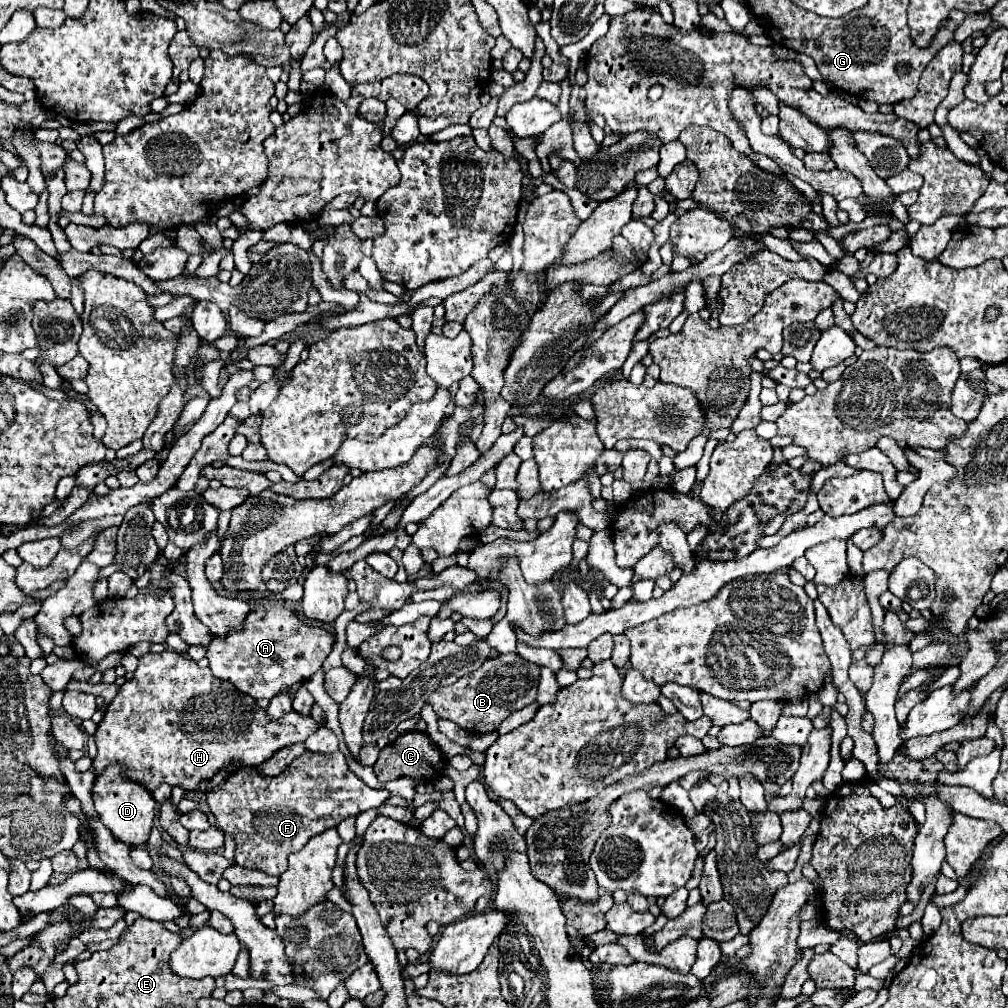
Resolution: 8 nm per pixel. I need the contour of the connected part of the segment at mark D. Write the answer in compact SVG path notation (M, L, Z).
M110 767L110 771L102 775L102 779L94 781L94 807L100 813L100 821L116 841L126 843L128 847L136 847L148 841L156 801L146 789L138 787L138 783L126 783L126 779L118 779L118 767Z

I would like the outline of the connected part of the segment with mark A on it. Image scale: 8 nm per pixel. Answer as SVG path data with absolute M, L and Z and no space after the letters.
M286 607L250 611L240 633L230 631L226 639L214 639L208 647L210 671L214 677L234 683L234 687L254 699L272 699L284 687L308 681L332 651L334 635L324 627L306 625Z

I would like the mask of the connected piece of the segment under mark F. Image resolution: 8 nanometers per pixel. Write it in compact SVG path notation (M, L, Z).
M306 751L304 755L294 759L294 763L282 775L270 779L264 779L258 771L238 771L208 793L208 805L216 817L218 829L228 831L236 841L234 861L242 867L258 869L268 875L282 875L288 867L288 855L300 851L310 841L310 837L336 827L350 815L356 817L362 811L382 807L388 799L390 793L386 789L372 789L362 779L358 779L348 769L346 757L340 751L336 751L334 755L318 755Z

